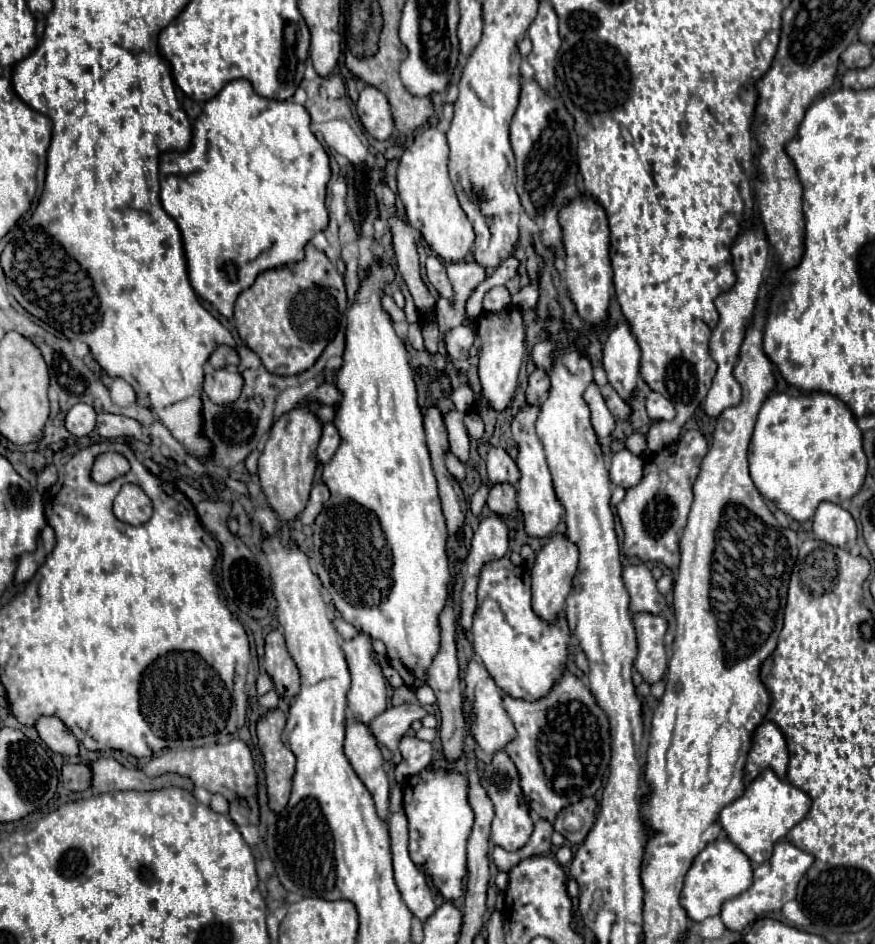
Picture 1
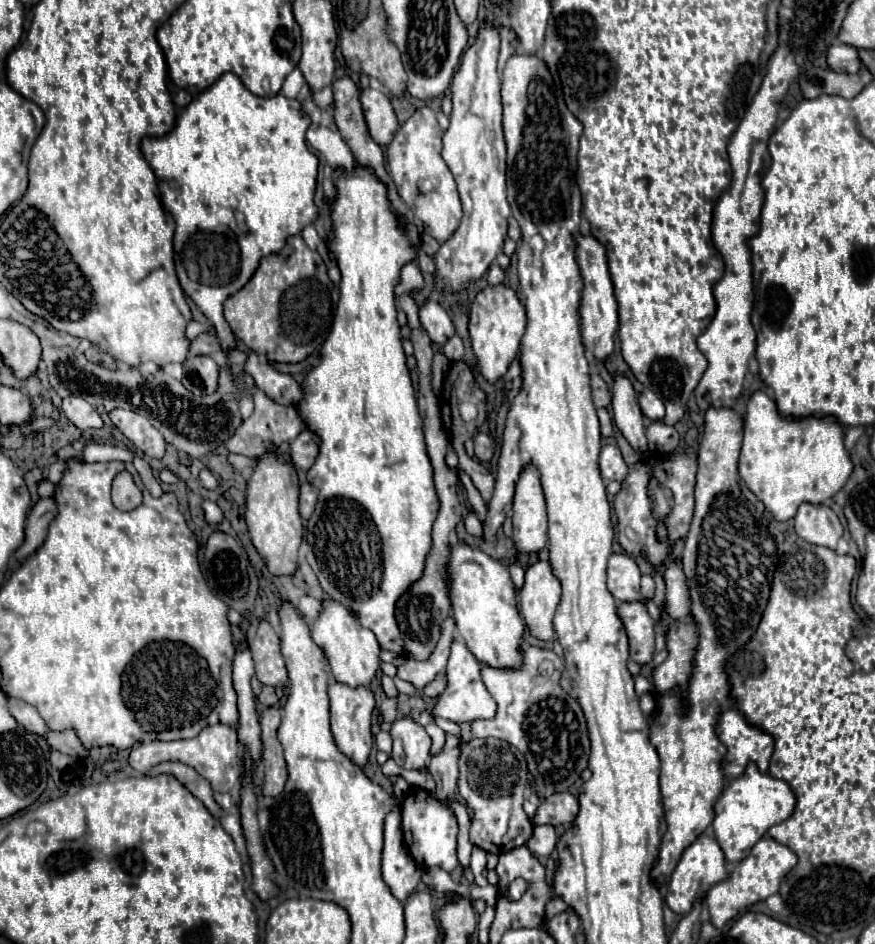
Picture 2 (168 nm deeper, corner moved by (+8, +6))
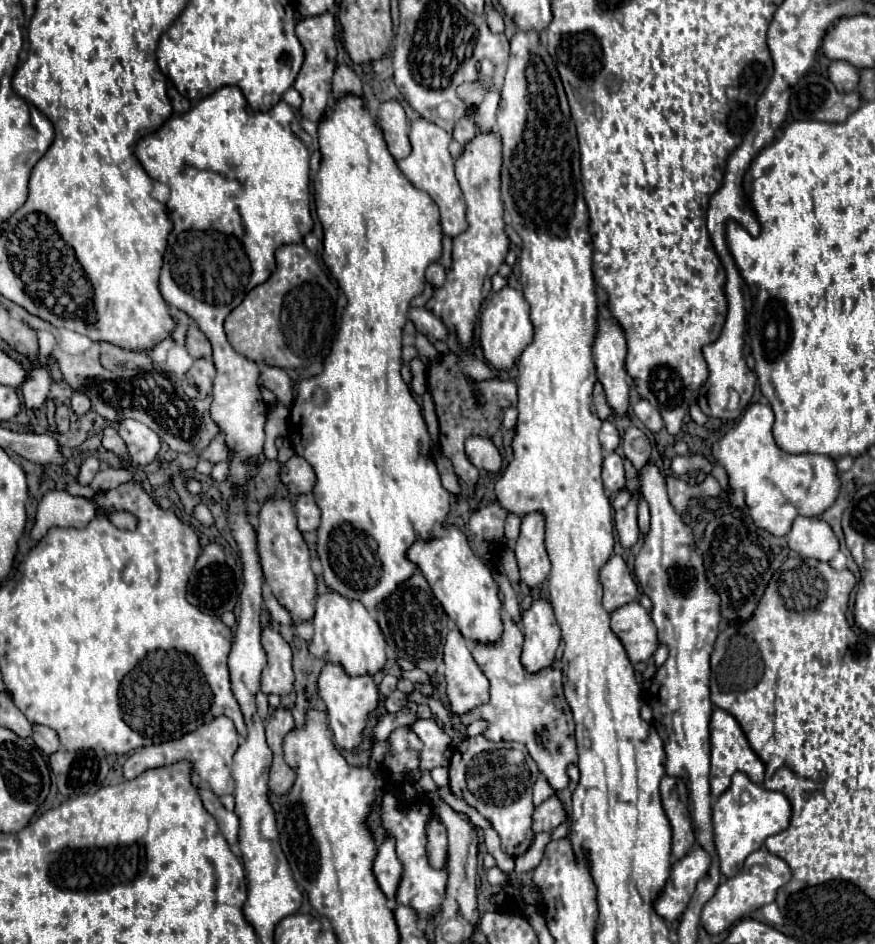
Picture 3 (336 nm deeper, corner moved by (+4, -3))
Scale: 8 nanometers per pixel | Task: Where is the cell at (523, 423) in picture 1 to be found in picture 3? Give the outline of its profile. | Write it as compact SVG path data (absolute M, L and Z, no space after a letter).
M529 513L523 517L515 557L521 571L521 581L531 589L541 587L551 569L545 551L545 523L541 513Z

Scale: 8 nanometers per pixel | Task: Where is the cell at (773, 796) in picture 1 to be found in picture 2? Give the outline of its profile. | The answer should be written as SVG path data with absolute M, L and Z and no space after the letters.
M747 764L745 772L723 788L713 810L715 838L721 844L727 862L739 862L771 826L791 816L795 810L795 794L785 780L773 778L771 774L761 774L755 764Z

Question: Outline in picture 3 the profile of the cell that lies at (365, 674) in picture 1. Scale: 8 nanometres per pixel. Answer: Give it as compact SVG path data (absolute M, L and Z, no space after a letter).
M329 591L317 597L317 611L313 617L315 637L311 643L311 653L325 661L333 661L345 667L349 675L375 675L385 665L385 639L379 631L377 621L365 609L361 601L347 601L347 597Z

